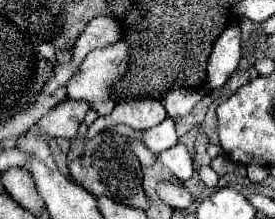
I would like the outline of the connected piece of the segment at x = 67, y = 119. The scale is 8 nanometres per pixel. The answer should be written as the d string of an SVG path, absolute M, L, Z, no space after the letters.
M66 99L60 105L56 105L46 117L42 117L36 125L46 135L72 139L72 137L76 137L76 131L78 131L80 123L84 121L88 111L90 111L88 101Z

